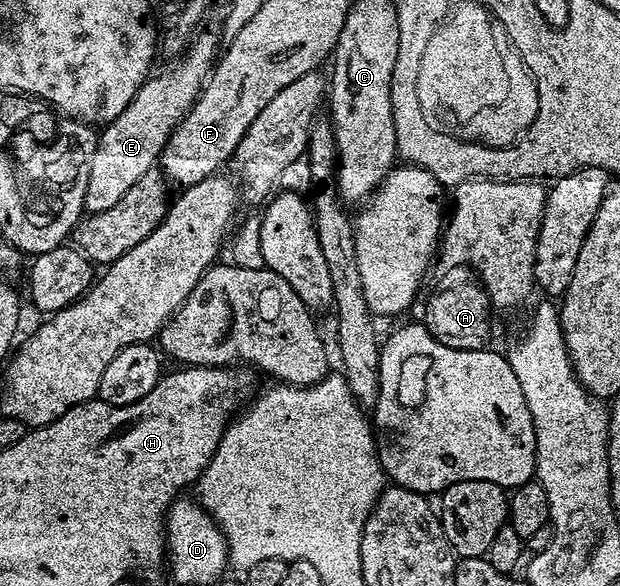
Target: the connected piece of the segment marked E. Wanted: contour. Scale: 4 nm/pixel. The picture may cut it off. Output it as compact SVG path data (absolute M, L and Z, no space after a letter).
M197 33L193 43L183 58L175 61L170 70L161 74L153 73L134 96L134 100L112 122L103 127L99 135L96 151L90 160L90 180L84 201L88 214L106 212L138 184L141 176L146 176L159 163L160 154L177 124L190 112L196 98L203 90L208 75L211 74L214 59L218 54L216 38L212 34Z

